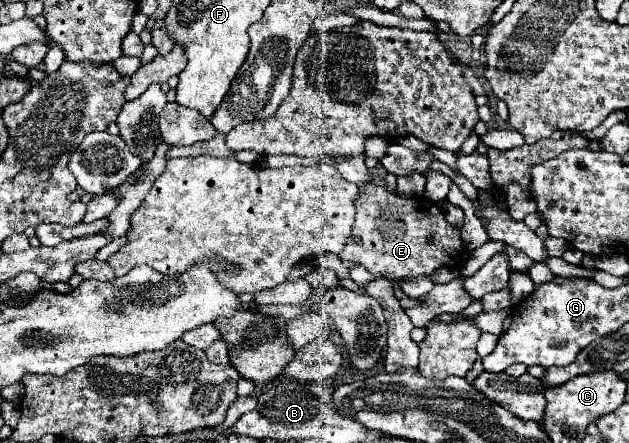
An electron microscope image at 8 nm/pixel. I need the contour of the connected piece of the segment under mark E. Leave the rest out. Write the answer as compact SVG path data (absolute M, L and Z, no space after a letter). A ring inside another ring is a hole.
M361 184L355 210L351 236L339 254L347 268L361 264L373 276L399 282L421 274L433 274L439 268L455 268L456 257L465 255L461 232L445 220L439 204L421 198L403 198L383 186ZM361 236L365 236L365 240L361 240Z

